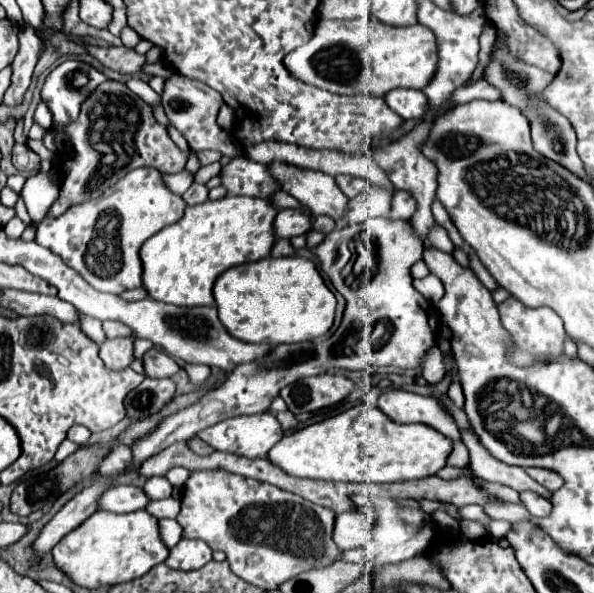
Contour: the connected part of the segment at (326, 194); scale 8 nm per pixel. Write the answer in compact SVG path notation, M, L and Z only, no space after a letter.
M270 163L282 189L306 205L314 215L328 215L342 221L348 209L348 197L338 189L332 175L312 169L298 169L286 163Z

